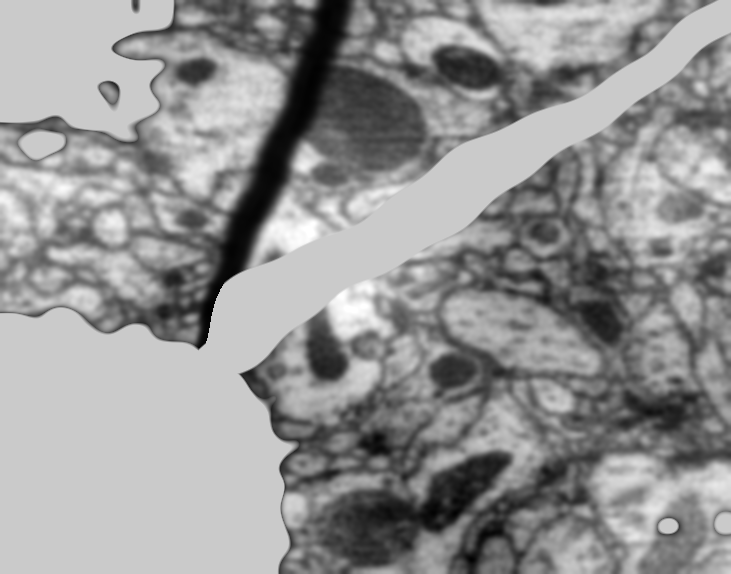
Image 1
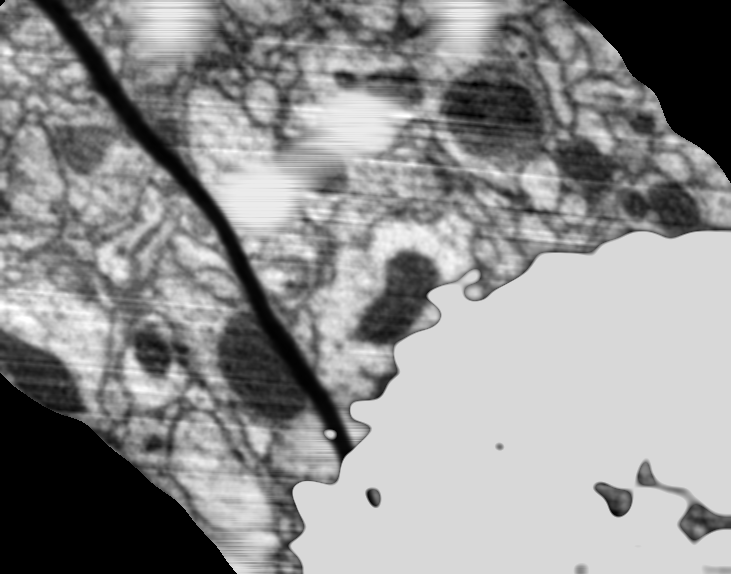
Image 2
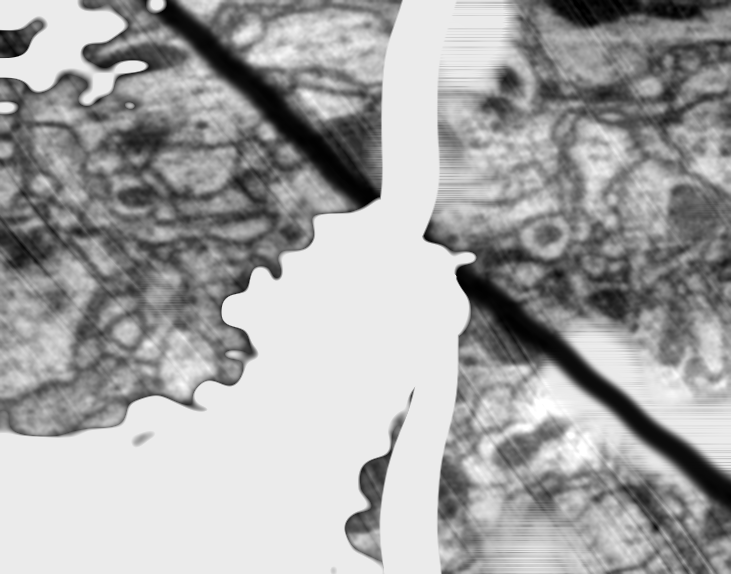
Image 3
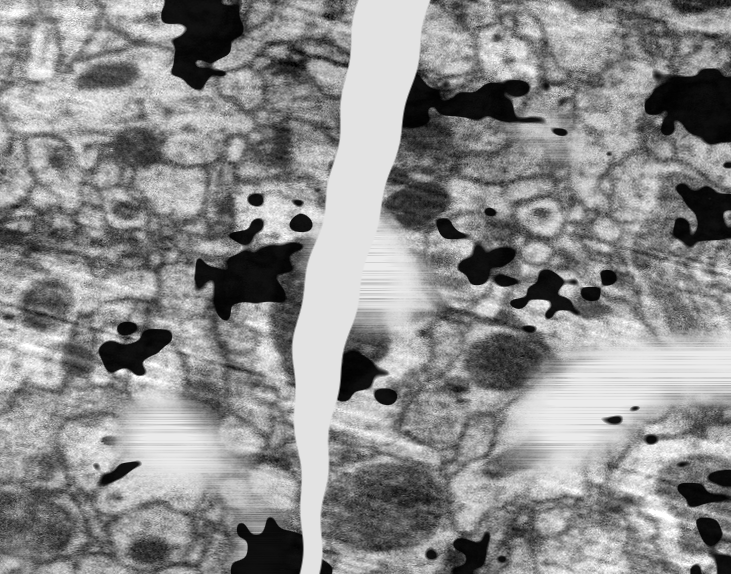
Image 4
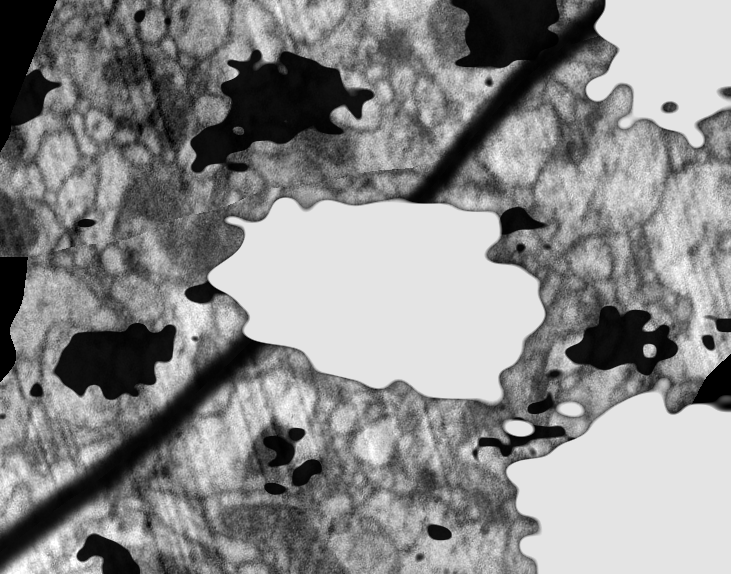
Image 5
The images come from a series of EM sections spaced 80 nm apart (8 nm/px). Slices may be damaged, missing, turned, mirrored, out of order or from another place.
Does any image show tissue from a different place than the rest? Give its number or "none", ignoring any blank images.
none

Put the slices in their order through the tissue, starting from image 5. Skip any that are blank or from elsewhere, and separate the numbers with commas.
5, 4, 3, 2, 1

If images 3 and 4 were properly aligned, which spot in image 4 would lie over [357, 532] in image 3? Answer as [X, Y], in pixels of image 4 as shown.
[386, 550]

